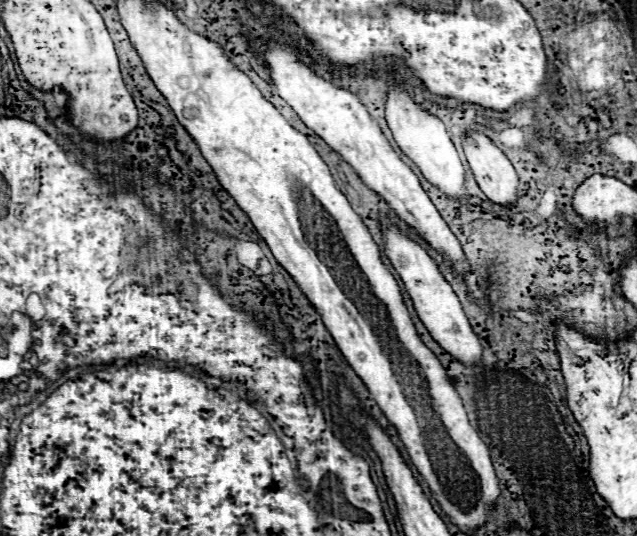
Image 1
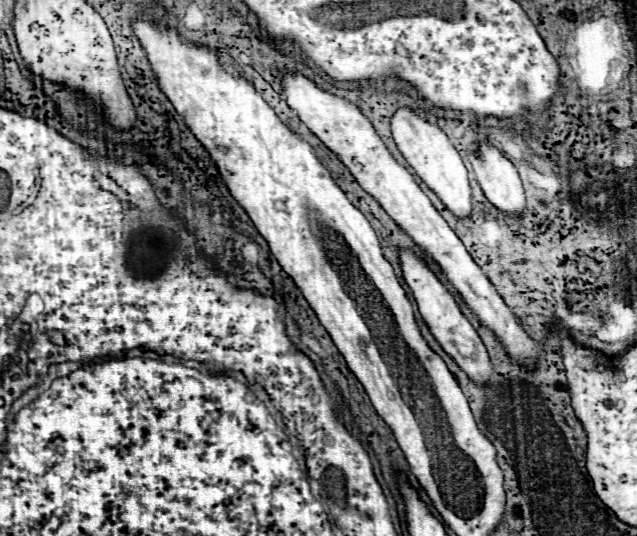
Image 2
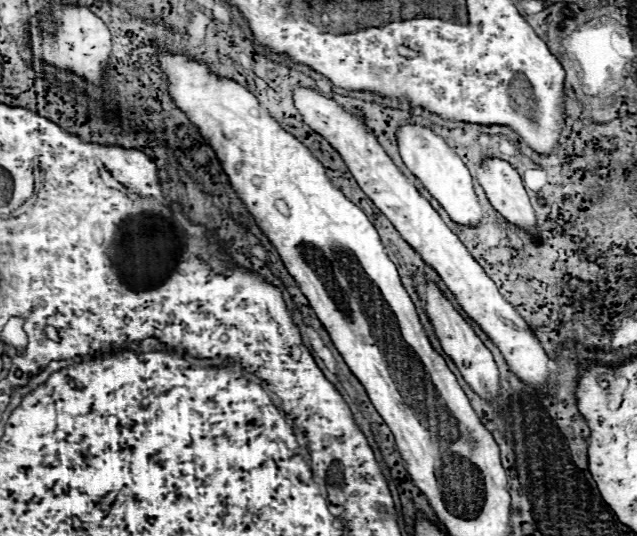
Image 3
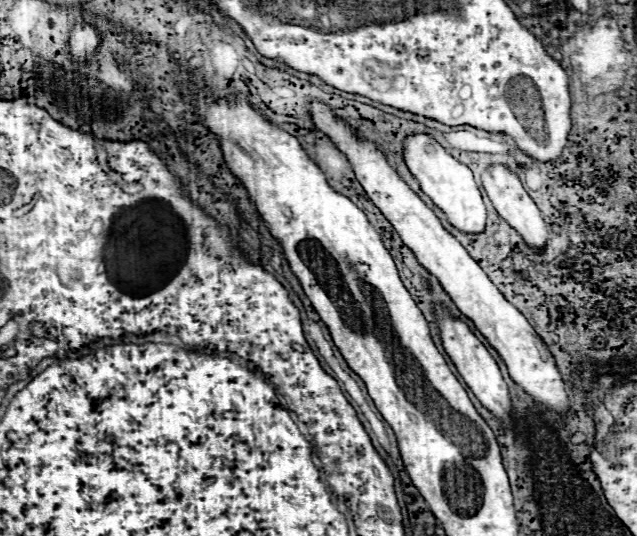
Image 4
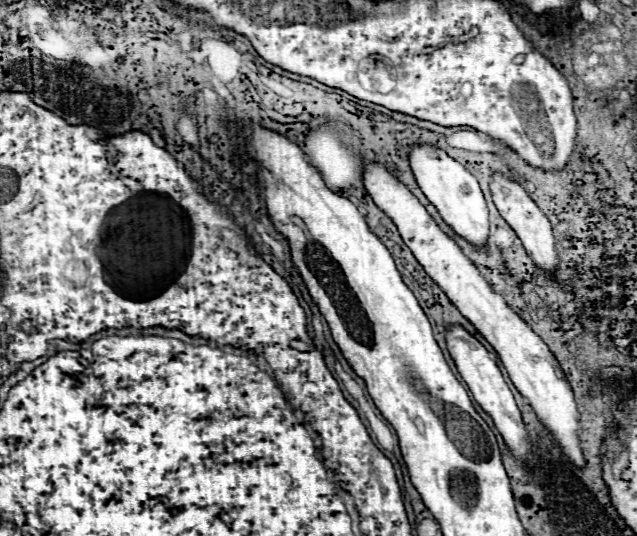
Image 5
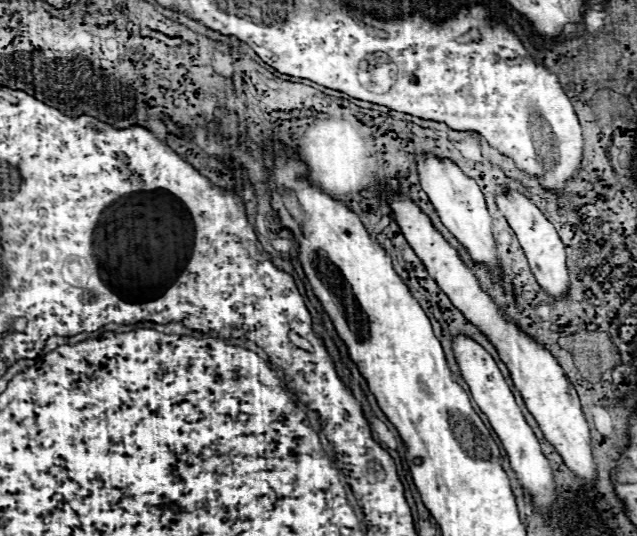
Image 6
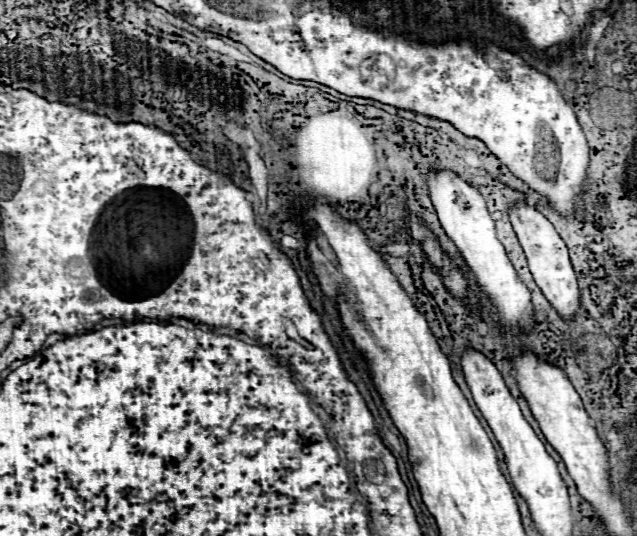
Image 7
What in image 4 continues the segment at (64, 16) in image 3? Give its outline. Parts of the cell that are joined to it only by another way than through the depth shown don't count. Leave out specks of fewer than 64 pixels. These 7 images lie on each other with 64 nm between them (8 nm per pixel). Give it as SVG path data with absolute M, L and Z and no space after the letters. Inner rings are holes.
M78 24L72 30L70 36L70 52L78 60L88 60L88 56L100 46L100 34L94 26L90 24Z

